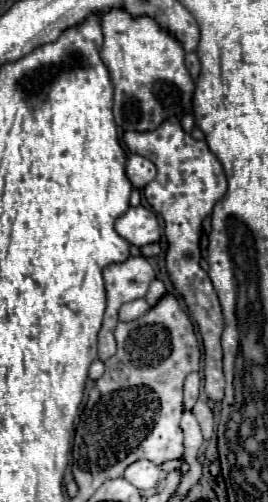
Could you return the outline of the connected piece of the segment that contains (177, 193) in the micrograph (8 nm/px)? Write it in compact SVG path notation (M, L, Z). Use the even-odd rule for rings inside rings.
M169 118L163 122L153 134L125 134L125 146L129 152L145 156L157 166L157 176L143 190L147 202L155 212L159 212L165 220L165 236L167 236L167 274L175 286L175 290L183 296L191 316L199 326L199 334L203 338L205 350L205 394L213 402L223 400L223 352L221 352L221 330L223 330L223 314L219 298L213 290L213 284L207 272L199 266L199 238L201 224L205 216L211 214L217 200L225 196L227 178L221 162L209 150L207 142L195 140L183 132L177 118Z

